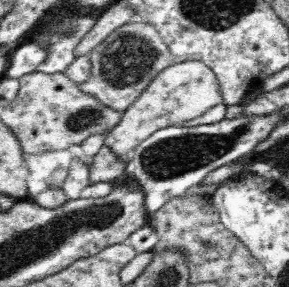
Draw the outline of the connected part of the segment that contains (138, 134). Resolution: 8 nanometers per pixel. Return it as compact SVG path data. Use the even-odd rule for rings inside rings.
M188 60L182 63L172 64L164 71L152 79L150 85L145 91L137 97L134 103L131 103L123 112L119 122L110 129L108 137L104 139L104 144L108 144L113 151L116 151L127 161L129 165L129 153L138 147L138 144L152 135L155 131L168 126L180 126L183 121L191 120L202 115L210 107L224 104L224 96L219 88L219 81L214 70L202 61Z

